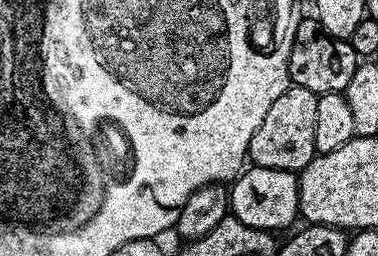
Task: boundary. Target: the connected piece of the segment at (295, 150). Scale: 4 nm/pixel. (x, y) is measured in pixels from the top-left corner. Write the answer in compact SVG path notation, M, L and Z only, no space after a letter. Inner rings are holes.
M290 84L283 95L279 95L279 99L271 103L263 123L259 123L259 131L251 135L248 160L259 167L300 174L318 154L315 147L317 99L318 94L307 91L307 87Z

